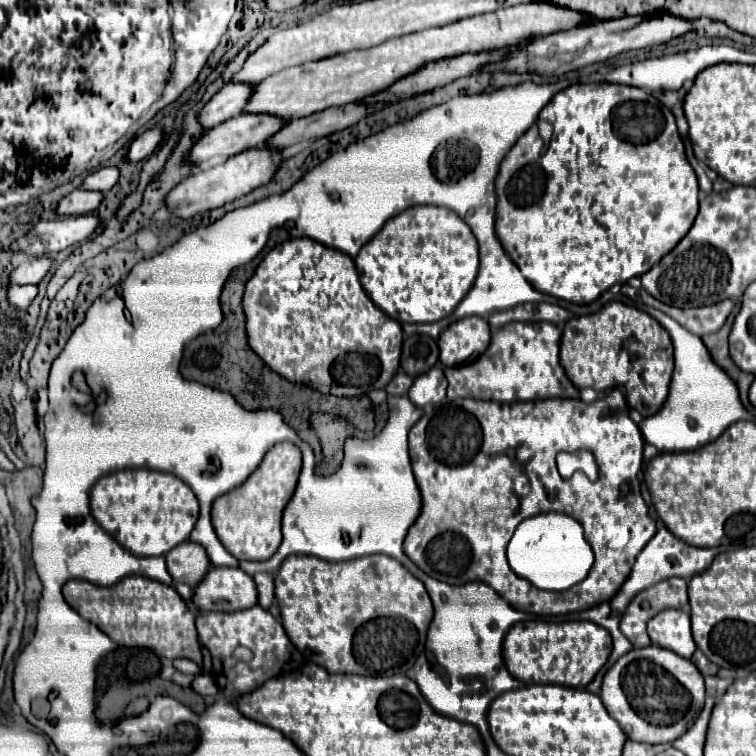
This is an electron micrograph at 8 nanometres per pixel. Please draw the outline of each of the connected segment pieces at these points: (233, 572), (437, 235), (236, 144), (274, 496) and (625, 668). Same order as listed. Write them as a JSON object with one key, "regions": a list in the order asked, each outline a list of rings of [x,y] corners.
{"regions":[[[[212,567],[194,589],[194,603],[204,611],[240,611],[258,603],[256,583],[242,569]]],[[[414,205],[392,217],[358,257],[360,283],[368,297],[400,323],[432,323],[448,317],[470,291],[478,275],[478,241],[450,209]]],[[[240,113],[216,125],[216,129],[206,131],[192,149],[192,161],[202,165],[214,155],[236,155],[244,149],[262,145],[286,123],[288,121],[280,121],[280,117],[264,117],[264,113]]],[[[276,443],[260,463],[260,467],[248,477],[244,485],[226,493],[214,501],[212,525],[222,545],[236,559],[270,559],[282,541],[282,511],[292,499],[302,469],[302,453],[294,443]]],[[[648,645],[632,649],[606,671],[600,699],[628,739],[672,743],[692,727],[704,707],[704,677],[692,661],[658,645]]]]}

